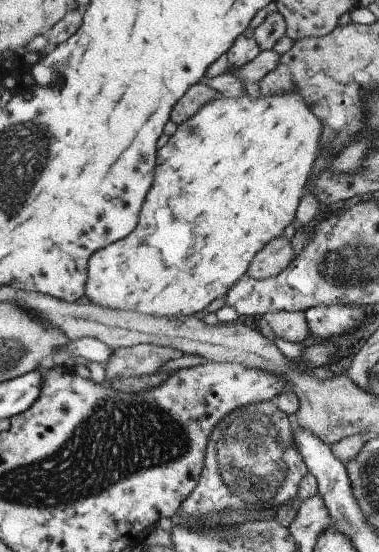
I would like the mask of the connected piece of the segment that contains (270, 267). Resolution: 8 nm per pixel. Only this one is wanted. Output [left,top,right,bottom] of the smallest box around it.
[245,234,294,280]

